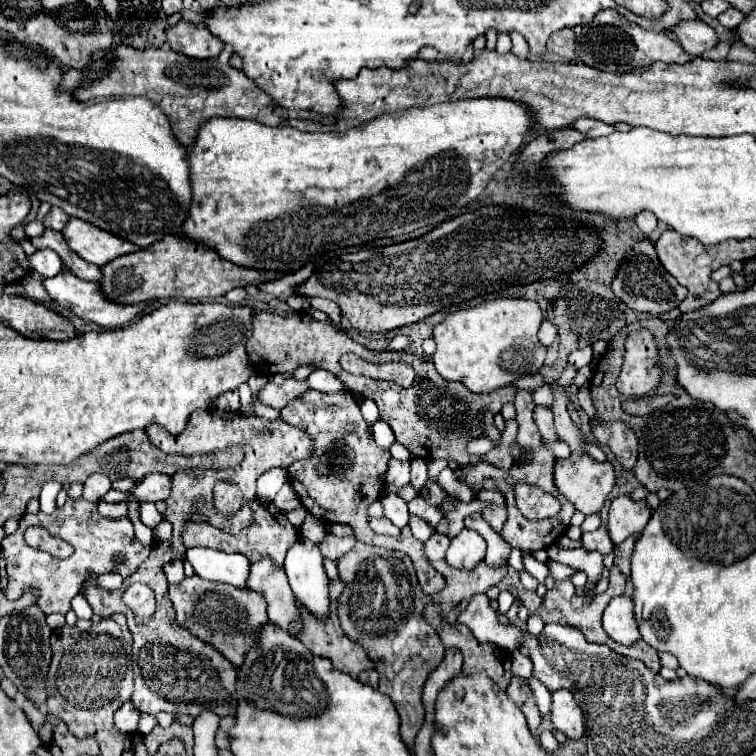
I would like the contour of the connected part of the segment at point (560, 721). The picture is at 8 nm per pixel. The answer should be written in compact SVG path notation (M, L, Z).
M558 690L558 692L552 694L550 720L568 738L578 740L584 734L582 712L580 712L580 708L578 708L578 704L576 704L570 690Z

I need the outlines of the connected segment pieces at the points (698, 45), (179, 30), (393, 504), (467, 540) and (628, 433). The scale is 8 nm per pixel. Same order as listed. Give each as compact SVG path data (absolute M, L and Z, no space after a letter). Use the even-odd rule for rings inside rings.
M682 20L682 24L676 24L676 28L670 28L670 34L690 56L698 56L718 42L714 30L700 20Z
M182 20L168 28L168 44L174 52L198 60L216 58L224 48L224 44L216 36L212 36L212 32L204 24L192 24Z
M386 492L380 498L382 508L384 508L384 516L396 524L398 528L404 528L408 524L408 508L406 502L402 502L394 492Z
M464 528L458 536L452 538L452 544L446 552L446 562L454 568L470 570L474 568L486 554L486 542L476 530Z
M612 422L612 424L600 424L592 428L594 438L598 444L608 446L620 466L624 470L632 470L638 458L638 440L634 432L622 424L622 422Z

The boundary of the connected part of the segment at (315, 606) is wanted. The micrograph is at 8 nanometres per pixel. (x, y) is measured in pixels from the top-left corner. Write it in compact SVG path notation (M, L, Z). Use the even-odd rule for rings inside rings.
M300 536L286 552L284 570L296 598L316 616L328 614L328 578L314 542Z

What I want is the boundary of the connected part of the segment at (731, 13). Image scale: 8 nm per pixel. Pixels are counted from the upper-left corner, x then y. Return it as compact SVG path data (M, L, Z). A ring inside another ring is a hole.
M728 8L726 12L722 12L722 16L718 16L718 22L720 22L724 28L728 28L728 30L738 28L738 24L740 24L742 20L744 20L744 14L738 12L736 8Z

